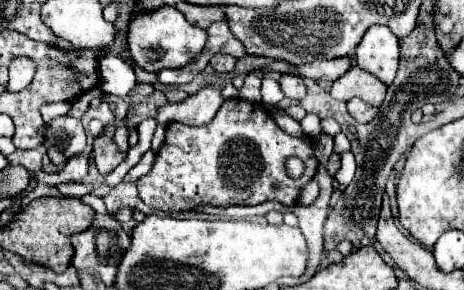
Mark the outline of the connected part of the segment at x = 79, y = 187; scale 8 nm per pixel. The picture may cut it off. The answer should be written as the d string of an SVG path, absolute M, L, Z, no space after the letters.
M65 182L65 184L57 184L57 190L59 190L63 196L81 198L81 196L85 196L85 194L91 192L91 186L81 184L81 182Z

